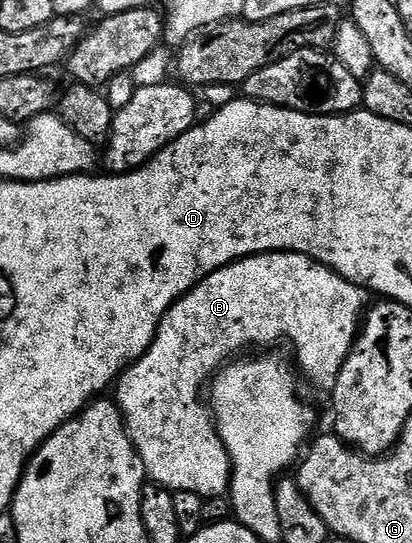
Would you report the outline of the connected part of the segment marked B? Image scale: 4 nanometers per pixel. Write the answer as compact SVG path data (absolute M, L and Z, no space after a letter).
M270 251L264 255L250 255L247 259L239 259L235 263L230 263L213 273L209 273L209 277L201 280L191 292L181 296L167 310L165 317L161 321L161 325L157 329L157 333L153 337L153 345L149 345L147 352L132 367L127 368L119 376L113 387L113 392L115 391L115 395L113 394L114 402L119 405L119 411L123 415L123 424L127 427L127 432L133 441L136 453L141 457L146 478L150 482L156 483L159 487L167 488L172 493L176 491L188 491L189 493L197 493L203 499L224 498L231 490L231 458L221 441L219 428L215 426L215 420L209 410L208 404L205 402L205 388L208 386L209 380L224 365L232 362L236 357L242 356L246 352L243 351L246 347L271 349L274 348L271 347L274 343L279 343L282 339L288 339L295 346L296 360L294 359L294 362L297 364L302 378L304 375L319 391L324 391L324 393L334 391L337 385L337 377L341 373L341 365L345 365L345 361L349 357L349 353L353 349L353 345L361 330L361 320L365 315L363 302L367 298L369 298L369 295L364 288L359 287L356 283L350 283L345 277L338 275L331 267L321 265L317 260L310 259L308 255L298 255L292 251Z

